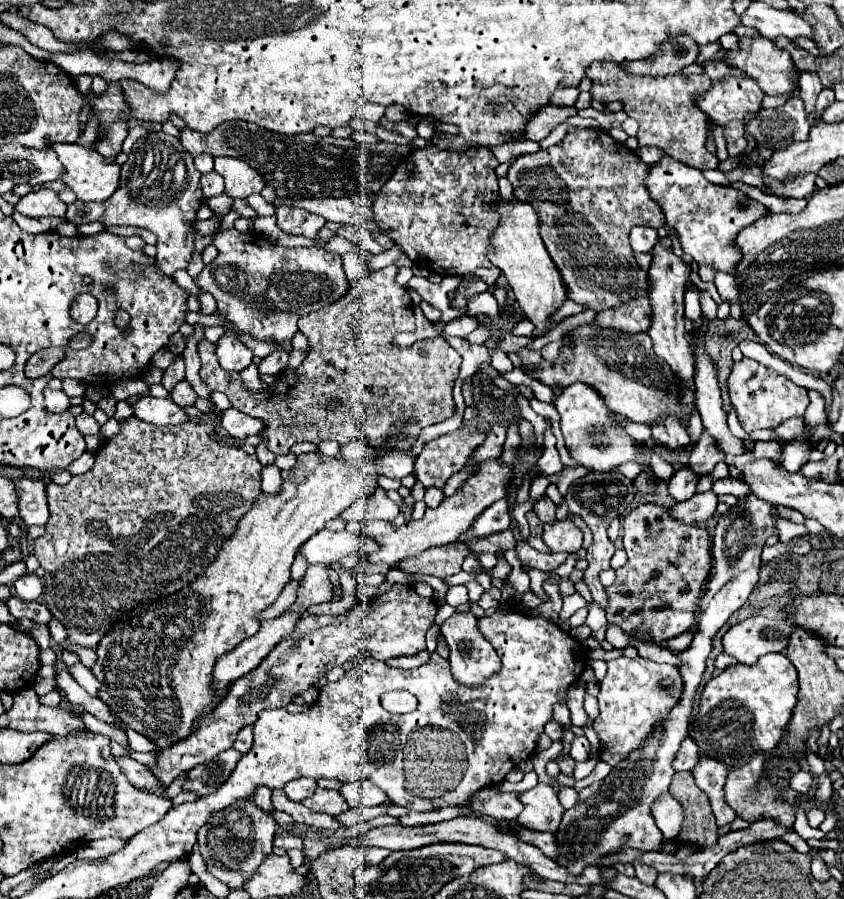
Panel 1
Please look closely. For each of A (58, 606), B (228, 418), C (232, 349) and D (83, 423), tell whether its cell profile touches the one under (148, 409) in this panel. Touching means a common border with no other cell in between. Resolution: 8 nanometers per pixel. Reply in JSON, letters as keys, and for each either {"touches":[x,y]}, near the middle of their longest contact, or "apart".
{"A":{"touches":[160,425]},"B":"apart","C":"apart","D":"apart"}

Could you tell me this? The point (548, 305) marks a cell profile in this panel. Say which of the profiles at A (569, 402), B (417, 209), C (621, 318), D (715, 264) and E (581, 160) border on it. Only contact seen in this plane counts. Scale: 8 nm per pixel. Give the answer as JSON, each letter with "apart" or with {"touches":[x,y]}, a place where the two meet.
{"A":"apart","B":{"touches":[492,232]},"C":"apart","D":"apart","E":{"touches":[544,242]}}

